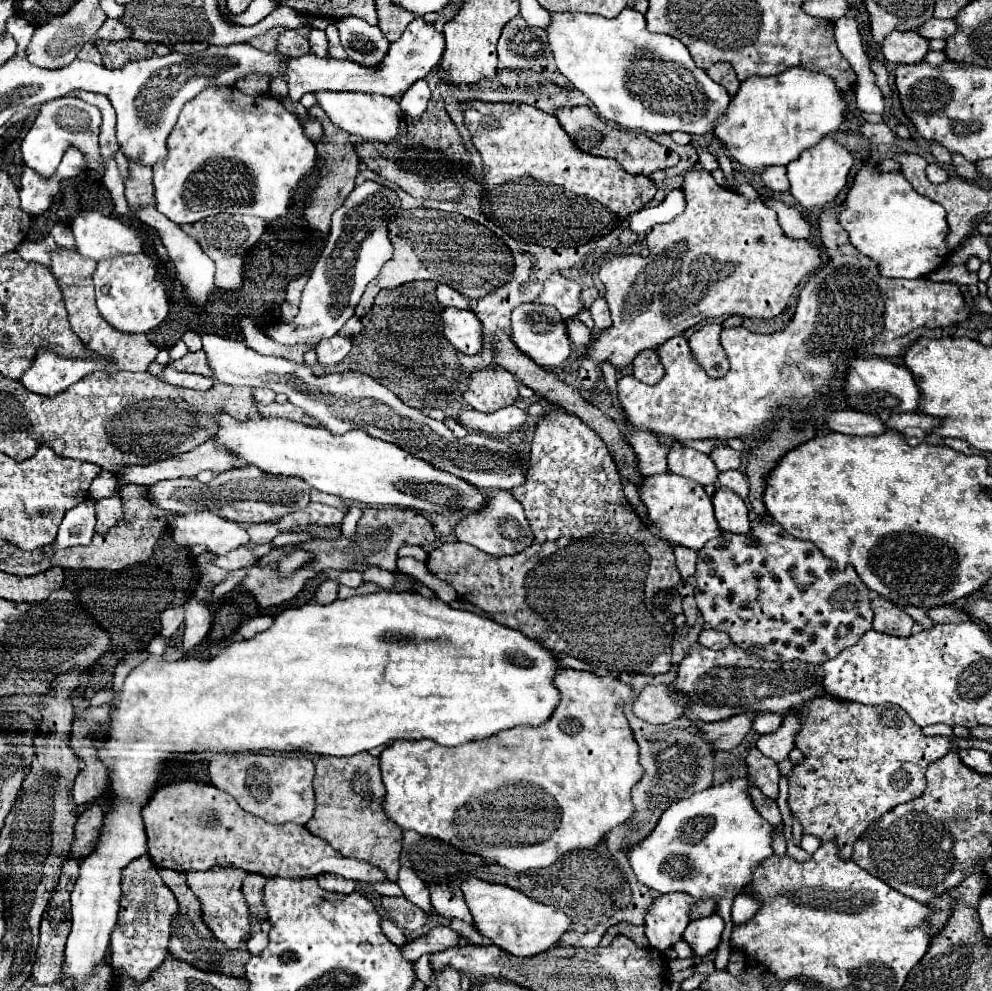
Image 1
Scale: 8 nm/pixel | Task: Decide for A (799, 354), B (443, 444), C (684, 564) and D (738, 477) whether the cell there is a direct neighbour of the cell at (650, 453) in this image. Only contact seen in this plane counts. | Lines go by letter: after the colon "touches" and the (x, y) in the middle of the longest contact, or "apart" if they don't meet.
A: touches (642, 428)
B: apart
C: apart
D: apart

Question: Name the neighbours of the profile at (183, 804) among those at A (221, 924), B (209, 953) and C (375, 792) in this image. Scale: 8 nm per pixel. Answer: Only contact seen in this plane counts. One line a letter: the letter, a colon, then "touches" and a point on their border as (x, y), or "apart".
A: touches (219, 866)
B: touches (172, 869)
C: touches (345, 855)

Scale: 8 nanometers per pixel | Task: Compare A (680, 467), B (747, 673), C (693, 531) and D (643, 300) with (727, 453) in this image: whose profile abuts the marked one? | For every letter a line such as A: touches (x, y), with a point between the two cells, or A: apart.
A: touches (713, 462)
B: apart
C: apart
D: apart

